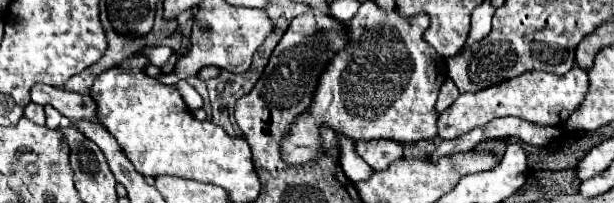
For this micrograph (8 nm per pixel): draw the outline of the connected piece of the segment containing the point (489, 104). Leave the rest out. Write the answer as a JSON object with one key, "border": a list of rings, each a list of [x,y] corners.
{"border":[[[571,69],[565,75],[553,75],[545,71],[527,71],[521,73],[509,81],[503,81],[501,85],[477,91],[477,93],[463,93],[457,97],[457,101],[439,117],[439,137],[441,139],[453,139],[461,133],[467,133],[475,127],[487,125],[491,119],[497,117],[525,117],[527,121],[537,121],[539,125],[557,125],[561,127],[573,109],[581,103],[581,93],[585,93],[585,71],[583,69]]]}

